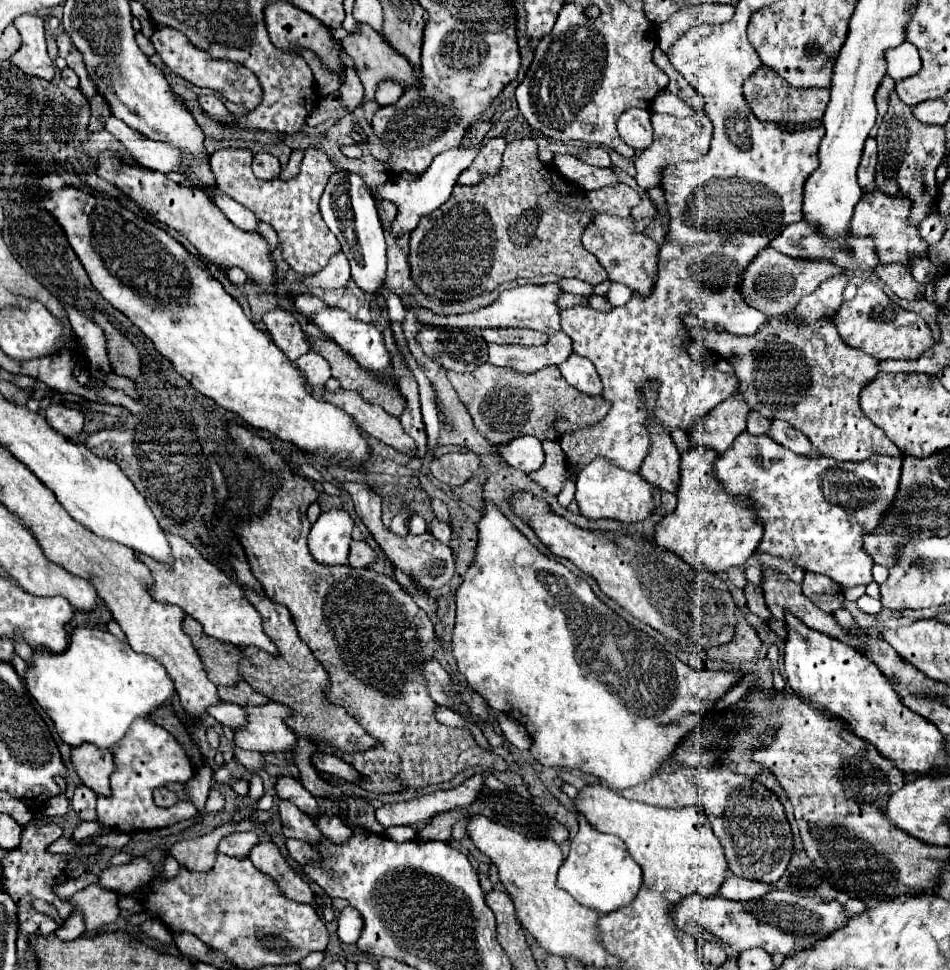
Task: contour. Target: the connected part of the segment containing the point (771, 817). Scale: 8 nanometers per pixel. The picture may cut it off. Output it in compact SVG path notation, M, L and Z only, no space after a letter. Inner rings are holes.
M684 766L668 774L658 772L648 782L638 784L636 788L622 790L620 794L628 800L660 808L684 808L694 804L704 806L712 830L724 848L728 870L736 876L774 884L784 874L792 856L792 830L778 798L762 784L750 780L748 776L734 774L728 768Z

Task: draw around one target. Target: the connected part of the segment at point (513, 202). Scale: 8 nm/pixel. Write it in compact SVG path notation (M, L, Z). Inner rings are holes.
M532 138L514 140L504 152L502 168L496 176L482 180L476 186L460 186L452 190L446 204L422 218L418 228L410 234L410 276L422 294L432 296L440 302L460 302L482 292L492 292L500 284L514 278L532 278L540 274L556 274L560 278L578 278L592 286L604 282L606 270L594 254L582 248L582 234L598 214L612 214L620 218L632 218L630 208L640 202L640 194L626 184L604 188L604 190L582 190L564 180L556 168L550 168L538 158L536 142Z

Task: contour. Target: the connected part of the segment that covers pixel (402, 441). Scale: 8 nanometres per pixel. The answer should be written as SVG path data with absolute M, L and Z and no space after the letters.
M340 388L338 392L324 390L322 398L326 402L338 406L340 410L344 410L348 416L352 416L352 420L356 420L358 428L362 428L366 434L382 440L384 444L392 446L394 450L408 454L410 450L416 448L414 440L404 432L398 418L390 416L380 406L368 404L360 394Z

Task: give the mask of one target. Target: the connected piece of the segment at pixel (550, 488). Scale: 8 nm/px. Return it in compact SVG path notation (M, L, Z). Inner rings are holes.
M546 440L544 442L544 454L546 454L546 464L542 464L540 470L528 474L528 478L532 482L536 482L538 486L542 486L548 494L554 494L558 496L562 492L562 486L564 486L564 480L566 480L566 458L564 458L564 452L556 442L552 440Z

